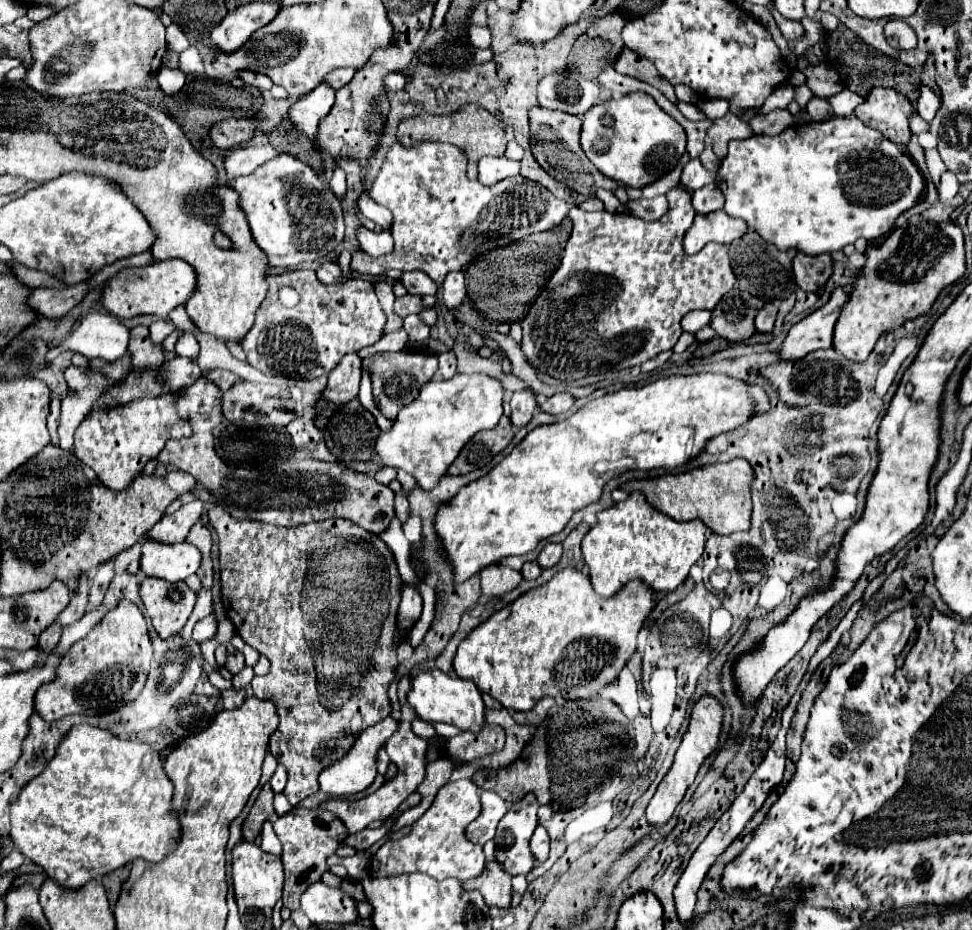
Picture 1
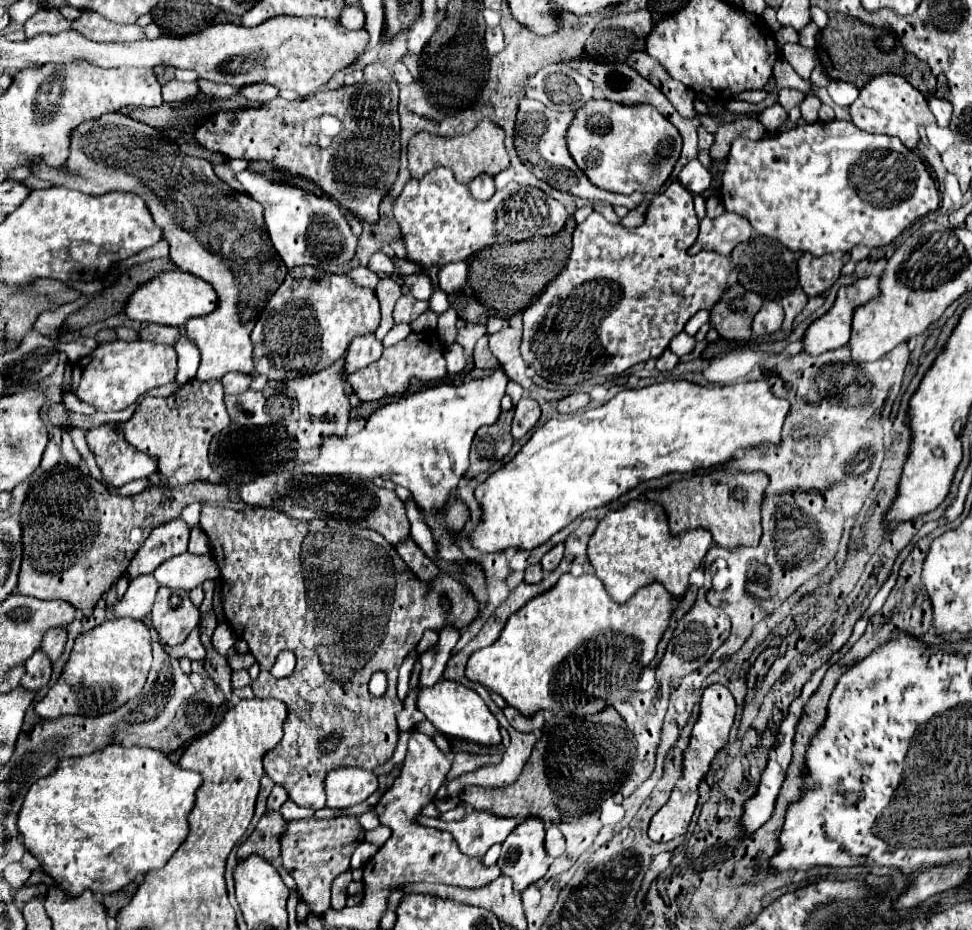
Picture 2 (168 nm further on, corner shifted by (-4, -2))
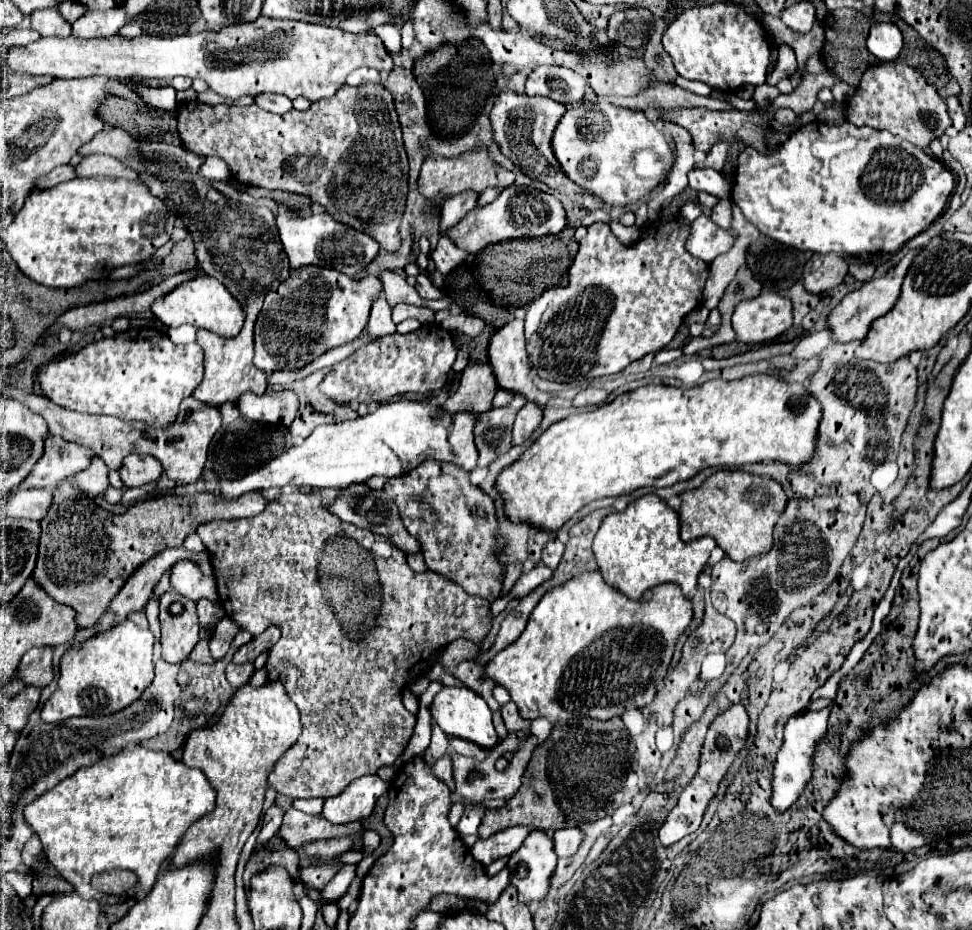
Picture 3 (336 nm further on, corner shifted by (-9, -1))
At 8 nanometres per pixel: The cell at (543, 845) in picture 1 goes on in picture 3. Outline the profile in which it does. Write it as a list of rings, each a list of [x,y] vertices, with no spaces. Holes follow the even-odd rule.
[[[563,828],[555,832],[555,852],[559,856],[573,856],[583,842],[585,834],[581,828]]]

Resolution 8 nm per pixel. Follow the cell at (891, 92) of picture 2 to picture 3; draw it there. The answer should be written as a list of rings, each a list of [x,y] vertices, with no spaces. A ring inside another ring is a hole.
[[[899,60],[881,62],[865,70],[855,96],[845,102],[845,118],[855,126],[889,130],[919,148],[929,148],[931,140],[941,138],[951,126],[945,100],[937,94],[937,88],[931,86],[915,68]]]

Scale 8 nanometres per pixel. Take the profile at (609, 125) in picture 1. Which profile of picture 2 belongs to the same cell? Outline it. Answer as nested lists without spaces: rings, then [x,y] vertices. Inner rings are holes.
[[[592,99],[580,109],[568,129],[568,149],[588,179],[612,193],[658,193],[680,157],[682,139],[676,127],[648,105],[620,105]]]

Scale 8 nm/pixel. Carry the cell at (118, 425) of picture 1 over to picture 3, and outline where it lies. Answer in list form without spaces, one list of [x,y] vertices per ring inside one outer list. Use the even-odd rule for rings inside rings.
[[[139,454],[127,456],[119,470],[121,480],[127,488],[137,488],[137,486],[145,486],[149,482],[157,482],[161,472],[163,470],[161,470],[161,464],[157,462],[157,458],[139,456]]]

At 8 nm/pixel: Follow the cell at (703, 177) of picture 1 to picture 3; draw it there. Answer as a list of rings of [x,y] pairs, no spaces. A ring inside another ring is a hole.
[[[703,168],[703,170],[691,170],[689,172],[689,188],[697,192],[709,192],[717,198],[727,198],[731,194],[729,182],[723,178],[721,172],[713,168]]]

